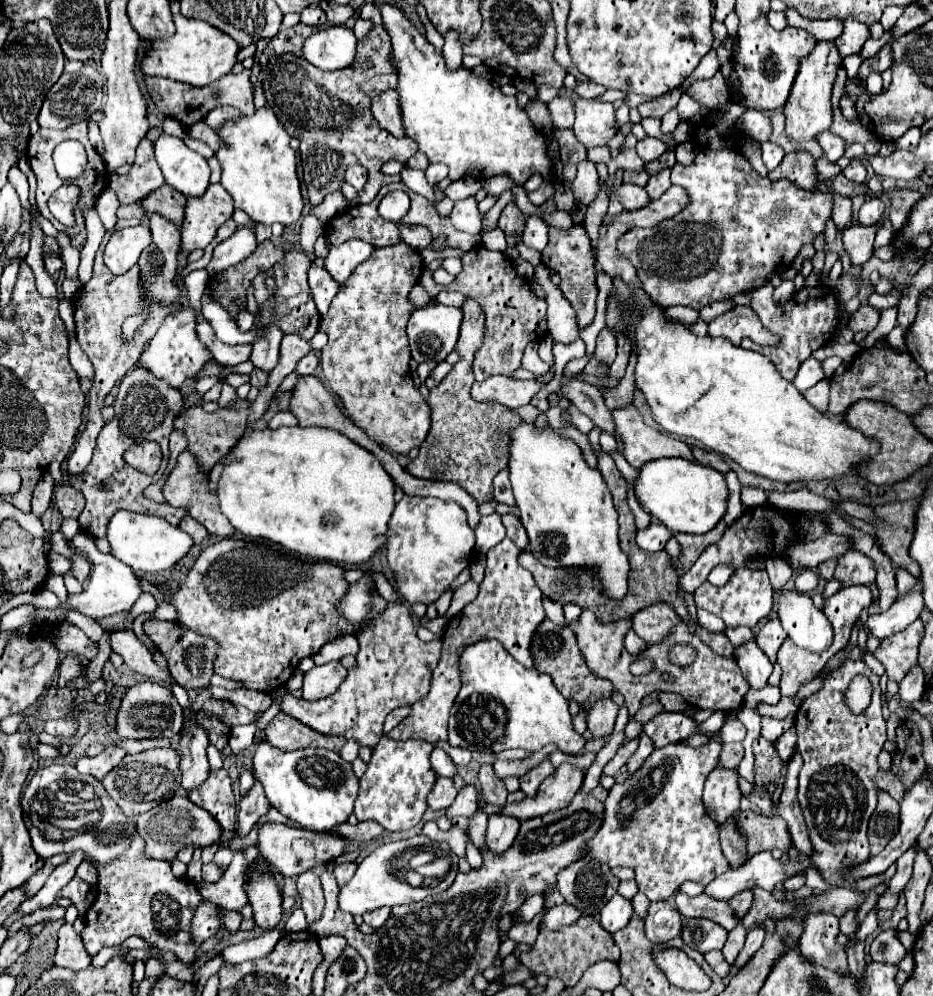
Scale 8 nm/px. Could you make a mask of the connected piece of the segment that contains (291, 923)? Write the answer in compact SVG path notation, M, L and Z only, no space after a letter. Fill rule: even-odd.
M294 908L292 916L286 922L286 930L288 932L298 932L298 930L306 930L306 928L308 928L308 924L304 920L304 912L300 908Z

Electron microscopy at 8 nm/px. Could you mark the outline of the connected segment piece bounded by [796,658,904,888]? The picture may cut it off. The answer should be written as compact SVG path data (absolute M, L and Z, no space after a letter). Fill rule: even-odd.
M848 658L846 664L838 670L834 670L834 674L830 674L824 682L822 688L814 694L810 694L798 708L796 714L796 732L798 732L798 744L796 750L800 750L802 758L804 758L804 766L800 770L800 784L798 784L798 800L808 824L808 834L810 834L810 842L812 842L812 860L816 870L822 874L824 882L832 888L836 886L848 886L850 880L846 878L846 872L868 862L870 858L870 844L868 844L868 820L876 808L876 790L882 788L886 790L890 796L894 796L896 800L902 800L902 784L898 780L898 776L894 776L892 772L882 772L876 764L878 754L882 752L882 744L886 742L886 722L882 714L882 692L878 686L878 676L872 674L866 664L862 662L862 658L852 660ZM854 676L866 676L872 684L872 702L870 706L862 712L862 714L854 714L848 706L846 706L846 690L852 682Z

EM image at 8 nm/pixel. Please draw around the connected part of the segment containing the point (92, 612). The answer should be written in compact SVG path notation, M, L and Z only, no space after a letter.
M80 534L72 540L74 548L78 552L86 552L86 558L94 564L94 572L90 576L88 588L84 588L84 592L68 596L66 604L60 604L60 608L56 610L38 610L36 614L36 624L54 624L54 622L62 622L66 618L66 610L78 610L90 618L102 618L102 616L110 616L122 610L130 610L134 606L134 602L140 598L142 594L142 586L140 586L140 576L124 562L116 560L112 554L102 554L96 544L94 538L88 534Z

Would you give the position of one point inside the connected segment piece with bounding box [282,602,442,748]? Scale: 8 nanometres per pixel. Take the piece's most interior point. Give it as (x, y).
(393, 668)

